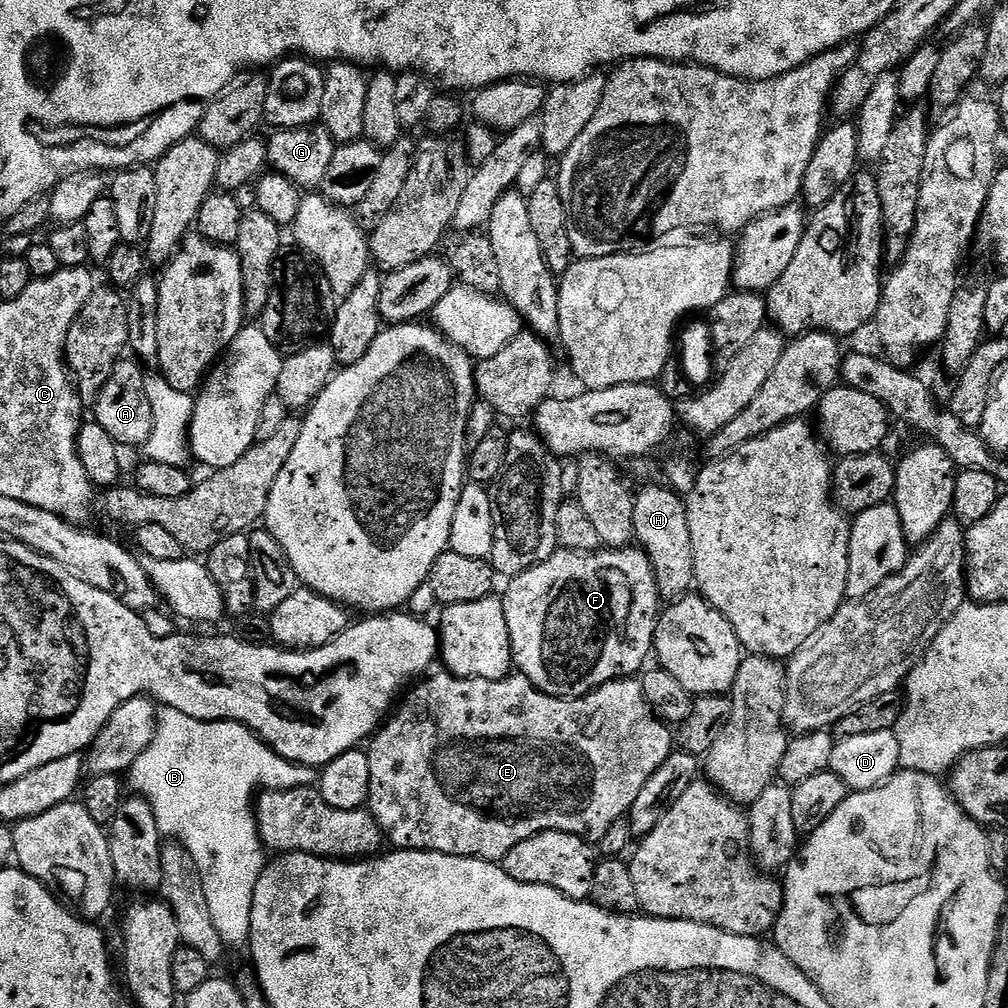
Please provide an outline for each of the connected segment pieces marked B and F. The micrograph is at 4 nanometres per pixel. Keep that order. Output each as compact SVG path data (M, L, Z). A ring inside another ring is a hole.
M161 707L154 738L148 749L132 763L131 776L131 791L150 802L161 837L171 838L190 850L190 858L194 858L206 890L210 918L214 918L214 926L218 926L218 934L225 945L229 949L240 948L243 944L245 947L252 938L250 918L254 890L266 863L266 849L256 830L254 797L261 789L307 788L314 780L313 769L305 764L290 763L233 720L195 720L173 708Z
M639 546L610 548L590 553L558 550L553 556L546 558L546 562L511 577L507 584L508 589L502 592L502 599L506 610L506 626L510 630L512 663L515 671L519 675L525 676L542 694L553 696L559 700L577 700L586 694L590 694L596 688L601 688L603 684L609 684L611 680L635 677L645 667L643 664L647 662L648 656L650 660L653 655L656 642L656 623L660 621L662 601L656 575L654 574L654 566L650 562L650 558L644 553L643 548Z

